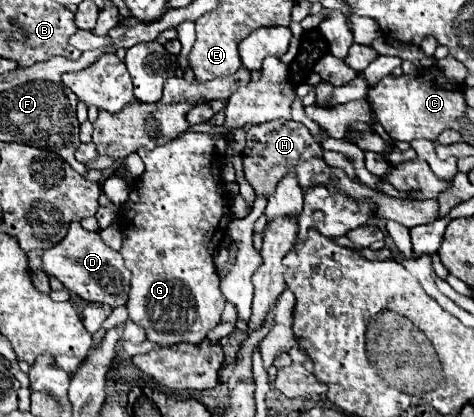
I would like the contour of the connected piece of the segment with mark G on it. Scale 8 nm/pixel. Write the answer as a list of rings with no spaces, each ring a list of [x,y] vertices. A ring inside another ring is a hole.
[[[185,132],[153,150],[137,150],[145,164],[145,172],[135,182],[129,200],[121,206],[119,224],[123,230],[123,246],[119,252],[125,258],[125,266],[129,266],[133,274],[127,300],[129,318],[139,324],[145,330],[147,340],[155,342],[157,346],[173,346],[181,342],[201,344],[207,332],[219,324],[225,298],[219,290],[213,254],[219,248],[229,222],[223,180],[219,174],[225,146],[227,140],[221,136]]]

